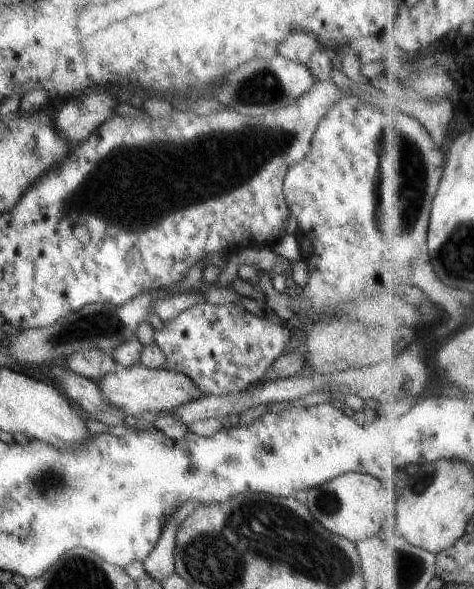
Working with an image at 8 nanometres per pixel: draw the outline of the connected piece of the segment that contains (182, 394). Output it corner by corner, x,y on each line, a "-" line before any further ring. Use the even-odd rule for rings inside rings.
140,363
132,368
118,366
117,370
102,376
96,386
100,388
102,396
112,402
114,408
124,410
125,416
137,416
144,412
170,412
182,405
196,402
204,398
204,394
192,384
190,378
185,378
182,374
171,372
165,369
150,369

